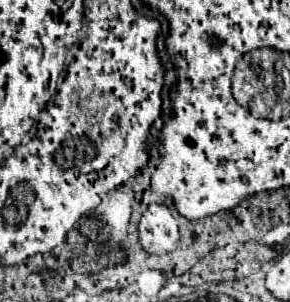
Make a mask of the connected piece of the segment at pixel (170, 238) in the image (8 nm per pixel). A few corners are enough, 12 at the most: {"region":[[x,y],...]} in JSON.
{"region":[[149,205],[139,243],[149,255],[179,251],[179,223],[165,205]]}

